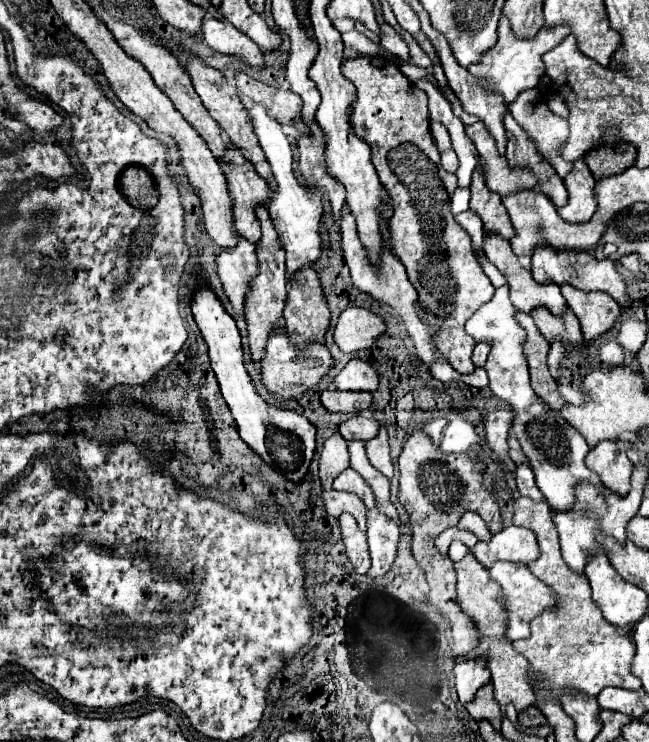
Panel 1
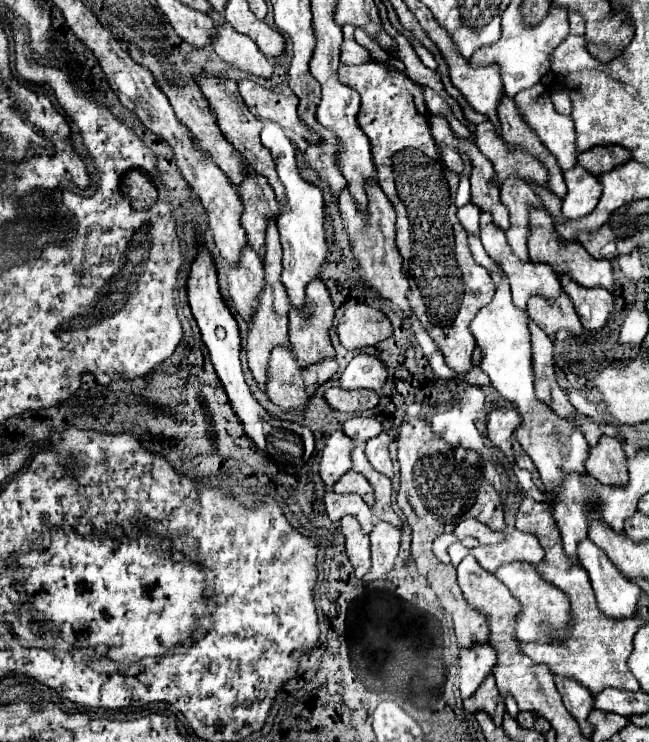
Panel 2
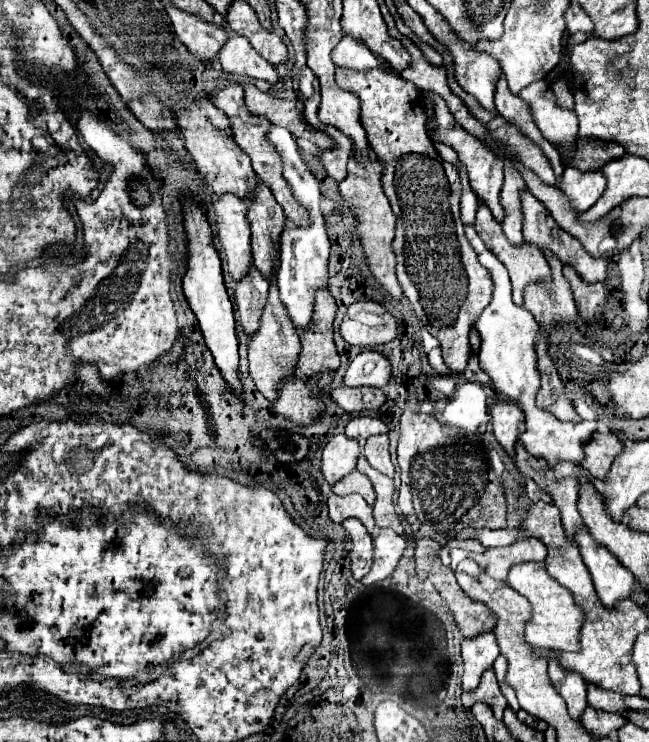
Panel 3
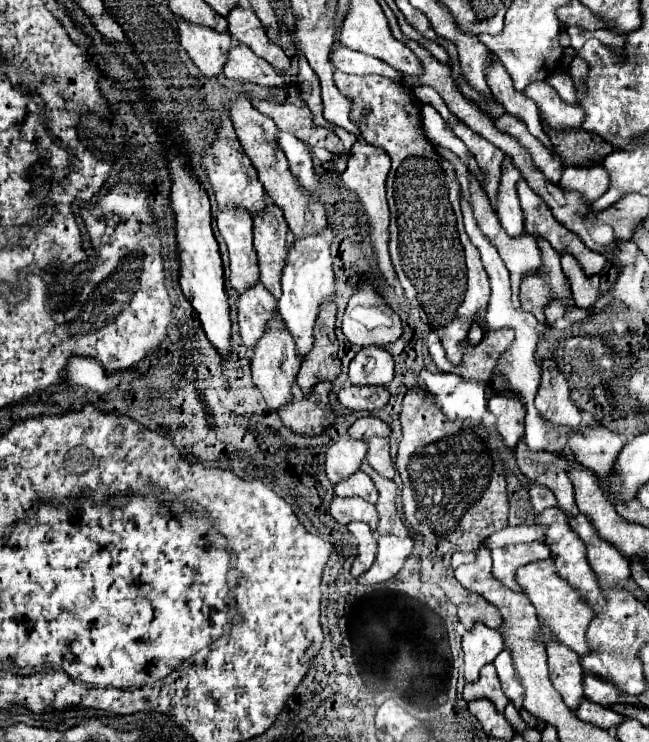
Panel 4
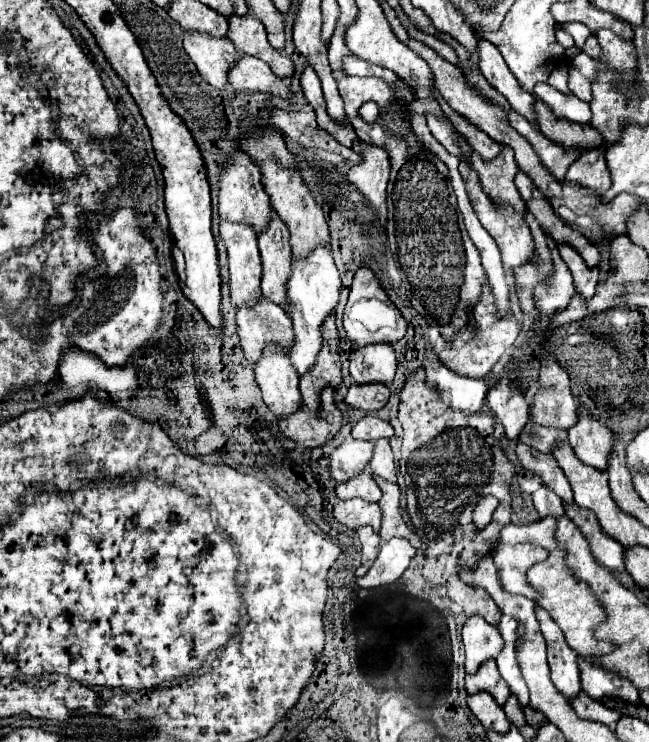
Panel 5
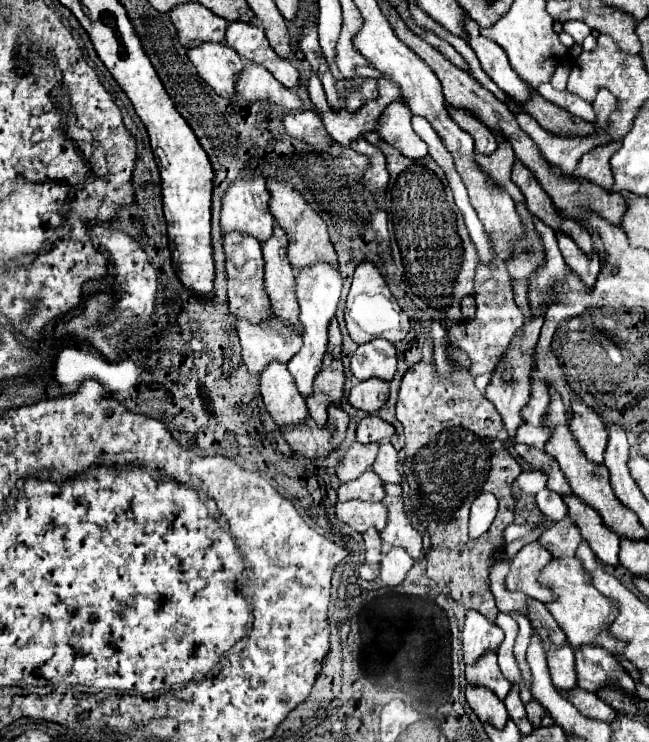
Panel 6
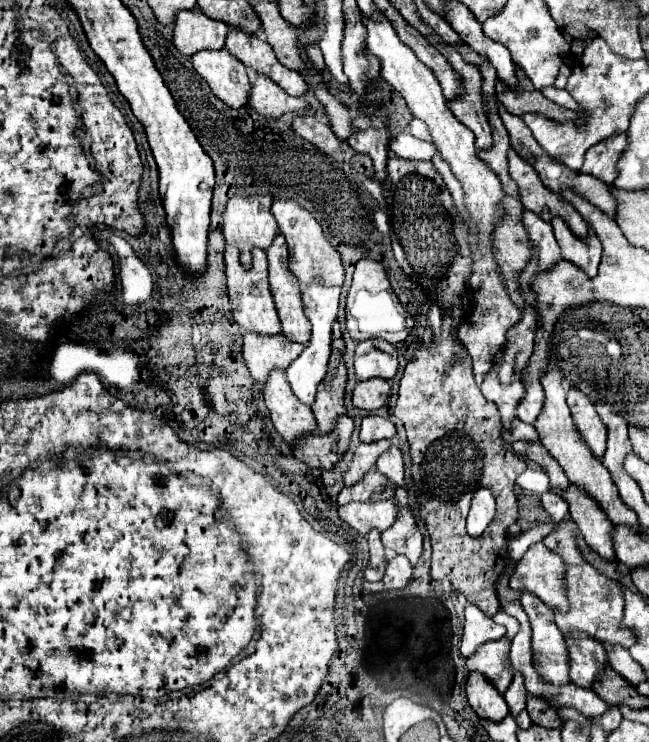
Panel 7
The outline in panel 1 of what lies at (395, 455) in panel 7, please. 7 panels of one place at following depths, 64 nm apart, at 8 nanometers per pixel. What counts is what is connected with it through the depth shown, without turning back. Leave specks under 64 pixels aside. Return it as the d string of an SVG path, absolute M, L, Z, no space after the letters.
M382 426L378 436L366 442L366 454L370 464L380 470L386 478L392 478L392 460L390 460L390 448L388 448L388 434Z

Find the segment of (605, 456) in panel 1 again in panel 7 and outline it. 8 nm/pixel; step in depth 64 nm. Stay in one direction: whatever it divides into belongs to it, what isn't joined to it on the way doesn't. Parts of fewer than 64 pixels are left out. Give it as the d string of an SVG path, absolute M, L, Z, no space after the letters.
M570 386L568 406L570 406L572 418L576 422L578 432L582 434L584 442L590 446L590 450L594 452L596 458L602 458L604 448L606 448L606 426L602 424L594 404L590 402L590 398L584 392Z

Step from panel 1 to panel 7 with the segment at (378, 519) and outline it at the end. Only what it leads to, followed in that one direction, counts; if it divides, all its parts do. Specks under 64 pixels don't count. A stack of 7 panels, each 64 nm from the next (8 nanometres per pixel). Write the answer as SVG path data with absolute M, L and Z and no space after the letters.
M394 556L388 562L382 584L384 584L384 590L402 590L410 578L412 578L412 566L410 566L408 558Z

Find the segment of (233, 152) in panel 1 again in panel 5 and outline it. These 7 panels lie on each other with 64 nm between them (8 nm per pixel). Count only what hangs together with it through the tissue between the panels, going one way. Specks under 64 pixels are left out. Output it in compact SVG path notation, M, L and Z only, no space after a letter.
M272 214L270 226L266 232L258 234L258 246L262 256L262 294L266 300L278 304L280 308L288 308L286 284L292 272L292 254L288 244L288 228L280 222L276 214Z

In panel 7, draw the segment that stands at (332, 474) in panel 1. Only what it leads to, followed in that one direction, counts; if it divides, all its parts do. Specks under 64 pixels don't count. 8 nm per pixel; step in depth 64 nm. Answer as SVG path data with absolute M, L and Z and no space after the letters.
M378 440L372 444L360 444L354 458L352 458L350 470L344 476L344 484L346 486L358 484L364 478L364 474L368 474L376 466L376 460L380 458L380 454L384 454L390 446L392 446L392 440Z

